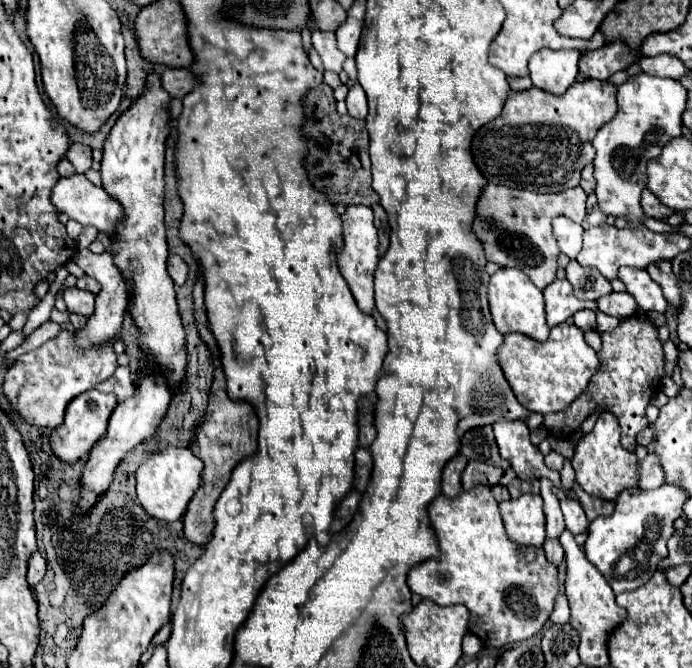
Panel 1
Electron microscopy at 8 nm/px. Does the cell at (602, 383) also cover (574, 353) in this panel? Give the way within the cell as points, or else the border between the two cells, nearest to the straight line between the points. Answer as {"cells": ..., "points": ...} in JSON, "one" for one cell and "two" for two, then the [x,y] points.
{"cells":"two","points":[[544,417],[547,414],[566,410],[587,389],[589,382],[600,366],[597,353]]}

